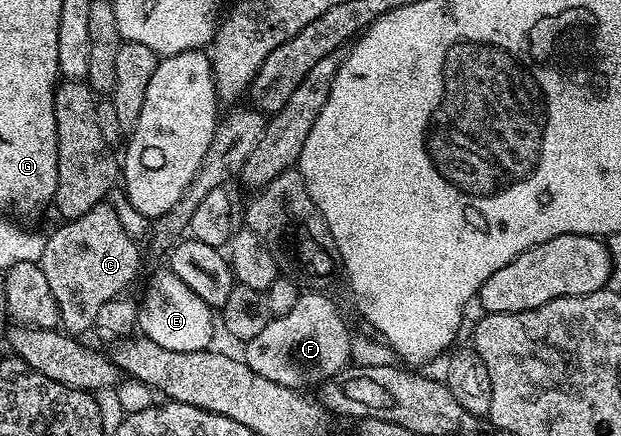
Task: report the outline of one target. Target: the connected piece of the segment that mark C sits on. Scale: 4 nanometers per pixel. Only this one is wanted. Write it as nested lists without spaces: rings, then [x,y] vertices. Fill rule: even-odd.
[[[109,203],[91,207],[87,215],[61,223],[53,234],[50,232],[46,236],[39,264],[57,303],[64,332],[81,335],[84,329],[92,330],[99,307],[118,300],[128,290],[125,288],[136,279],[141,269],[141,253],[137,245],[135,238],[123,227],[116,208]]]

